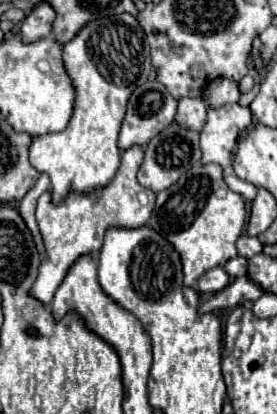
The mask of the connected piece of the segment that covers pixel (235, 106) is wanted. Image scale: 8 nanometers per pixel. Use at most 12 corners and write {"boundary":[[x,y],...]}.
{"boundary":[[239,103],[207,109],[203,163],[219,163],[225,183],[245,199],[257,187],[233,171],[237,137],[253,123]]}

